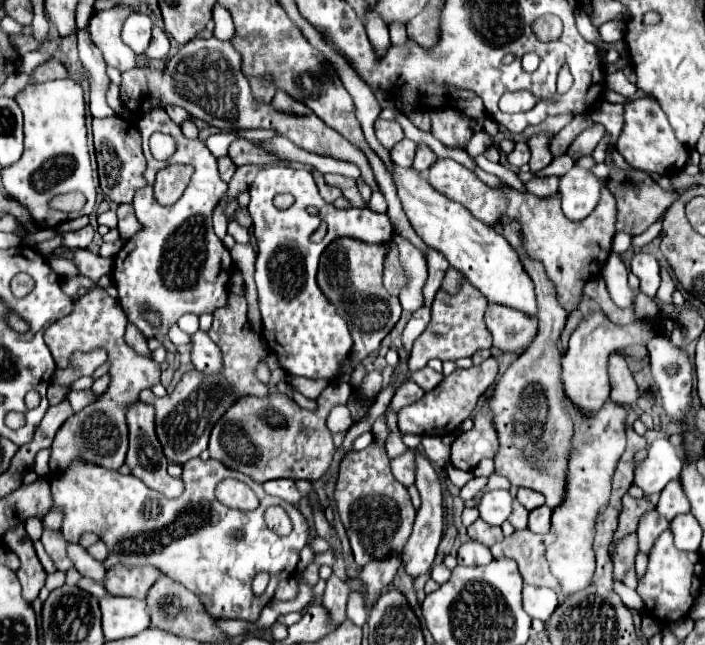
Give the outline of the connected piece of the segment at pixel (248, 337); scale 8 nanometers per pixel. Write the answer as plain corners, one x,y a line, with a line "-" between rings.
228,293
228,303
214,311
212,327
208,335
222,351
222,369
218,373
200,373
196,369
188,371
176,389
166,397
156,397
152,391
140,393
142,401
148,401
156,407
156,433
162,443
164,455
174,463
186,463
188,459
198,457
208,447
208,437
216,421
242,397
266,397
268,387
254,377
256,363
266,357
268,347
260,335
250,331
246,319
246,299
236,293

